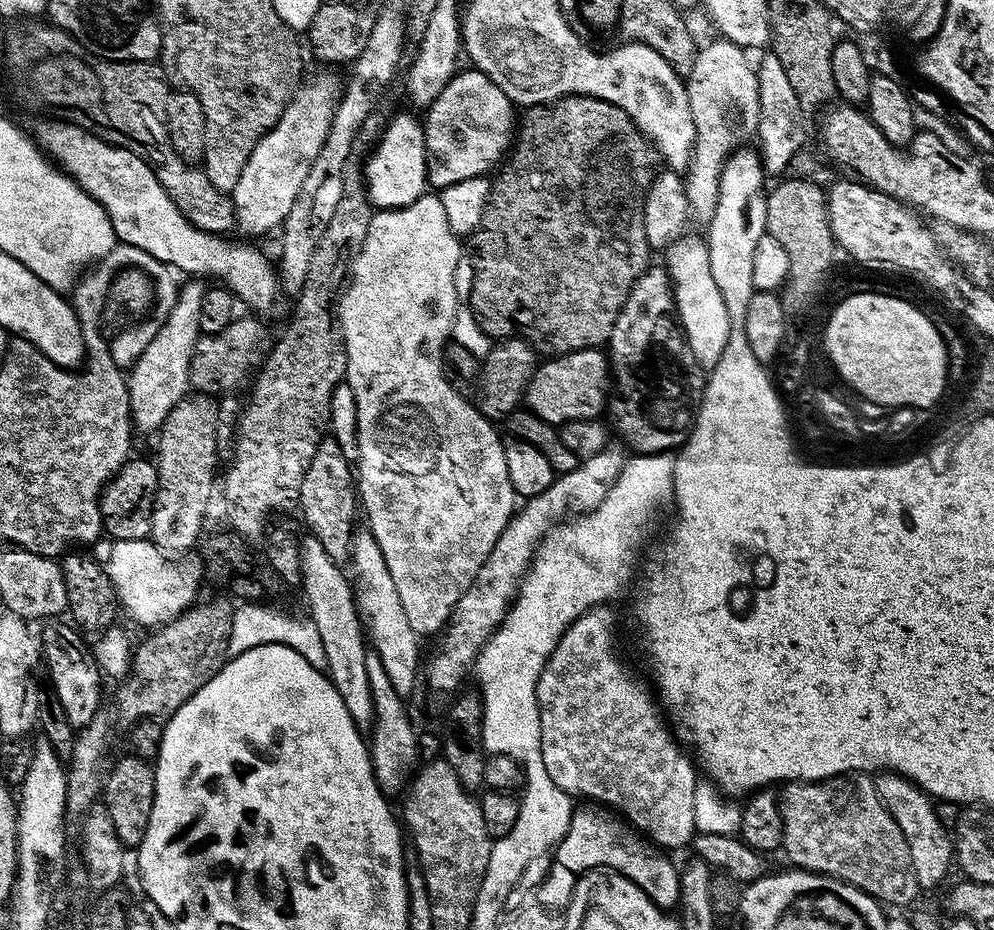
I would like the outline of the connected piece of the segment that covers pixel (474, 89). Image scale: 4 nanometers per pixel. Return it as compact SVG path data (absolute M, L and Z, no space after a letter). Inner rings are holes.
M475 68L457 71L427 107L423 128L427 152L427 183L443 190L450 185L484 176L503 159L512 142L514 106L488 75Z

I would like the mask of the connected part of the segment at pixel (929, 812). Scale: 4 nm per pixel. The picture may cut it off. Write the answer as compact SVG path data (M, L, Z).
M881 770L875 773L878 798L890 810L894 822L898 822L898 830L906 834L906 846L910 846L910 858L914 864L914 874L921 889L928 890L938 885L946 876L950 866L954 862L954 840L944 829L940 816L936 813L937 805L933 797L923 792L912 780L905 776L899 776L896 772Z

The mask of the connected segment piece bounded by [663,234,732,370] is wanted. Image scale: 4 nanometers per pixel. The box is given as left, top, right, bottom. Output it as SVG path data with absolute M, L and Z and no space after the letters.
M681 235L668 245L663 253L663 263L672 279L672 294L676 298L676 315L678 323L688 339L690 350L694 354L697 365L704 370L711 370L722 358L722 350L726 350L726 342L732 327L726 310L726 302L718 290L718 282L714 282L714 274L710 274L710 258L708 246L703 239L696 236Z

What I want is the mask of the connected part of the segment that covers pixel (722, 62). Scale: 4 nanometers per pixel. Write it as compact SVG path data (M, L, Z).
M723 38L704 45L697 51L694 66L688 72L685 88L690 104L691 118L694 120L695 148L692 160L686 170L687 200L693 219L707 224L712 220L717 208L720 171L731 153L743 147L759 131L761 120L761 98L758 94L758 82L755 67L750 66L745 49Z

